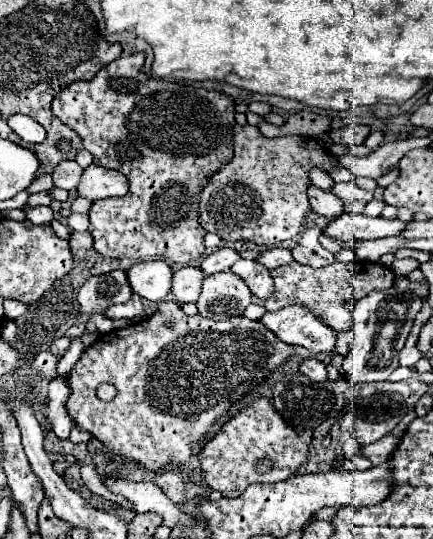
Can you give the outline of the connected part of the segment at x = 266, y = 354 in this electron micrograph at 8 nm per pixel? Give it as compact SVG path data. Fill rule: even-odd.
M162 300L152 316L100 336L82 352L80 360L70 370L70 376L66 376L66 384L70 388L66 410L76 426L96 436L124 462L134 462L144 472L160 472L174 464L186 464L192 456L192 446L204 440L212 424L236 402L244 400L250 392L256 392L258 386L262 386L268 376L292 356L294 348L290 344L282 344L282 340L278 340L278 336L260 320L236 316L214 322L200 314L188 316L176 302ZM166 322L172 322L174 326L166 328ZM104 382L116 386L118 390L110 402L96 396L96 388Z

